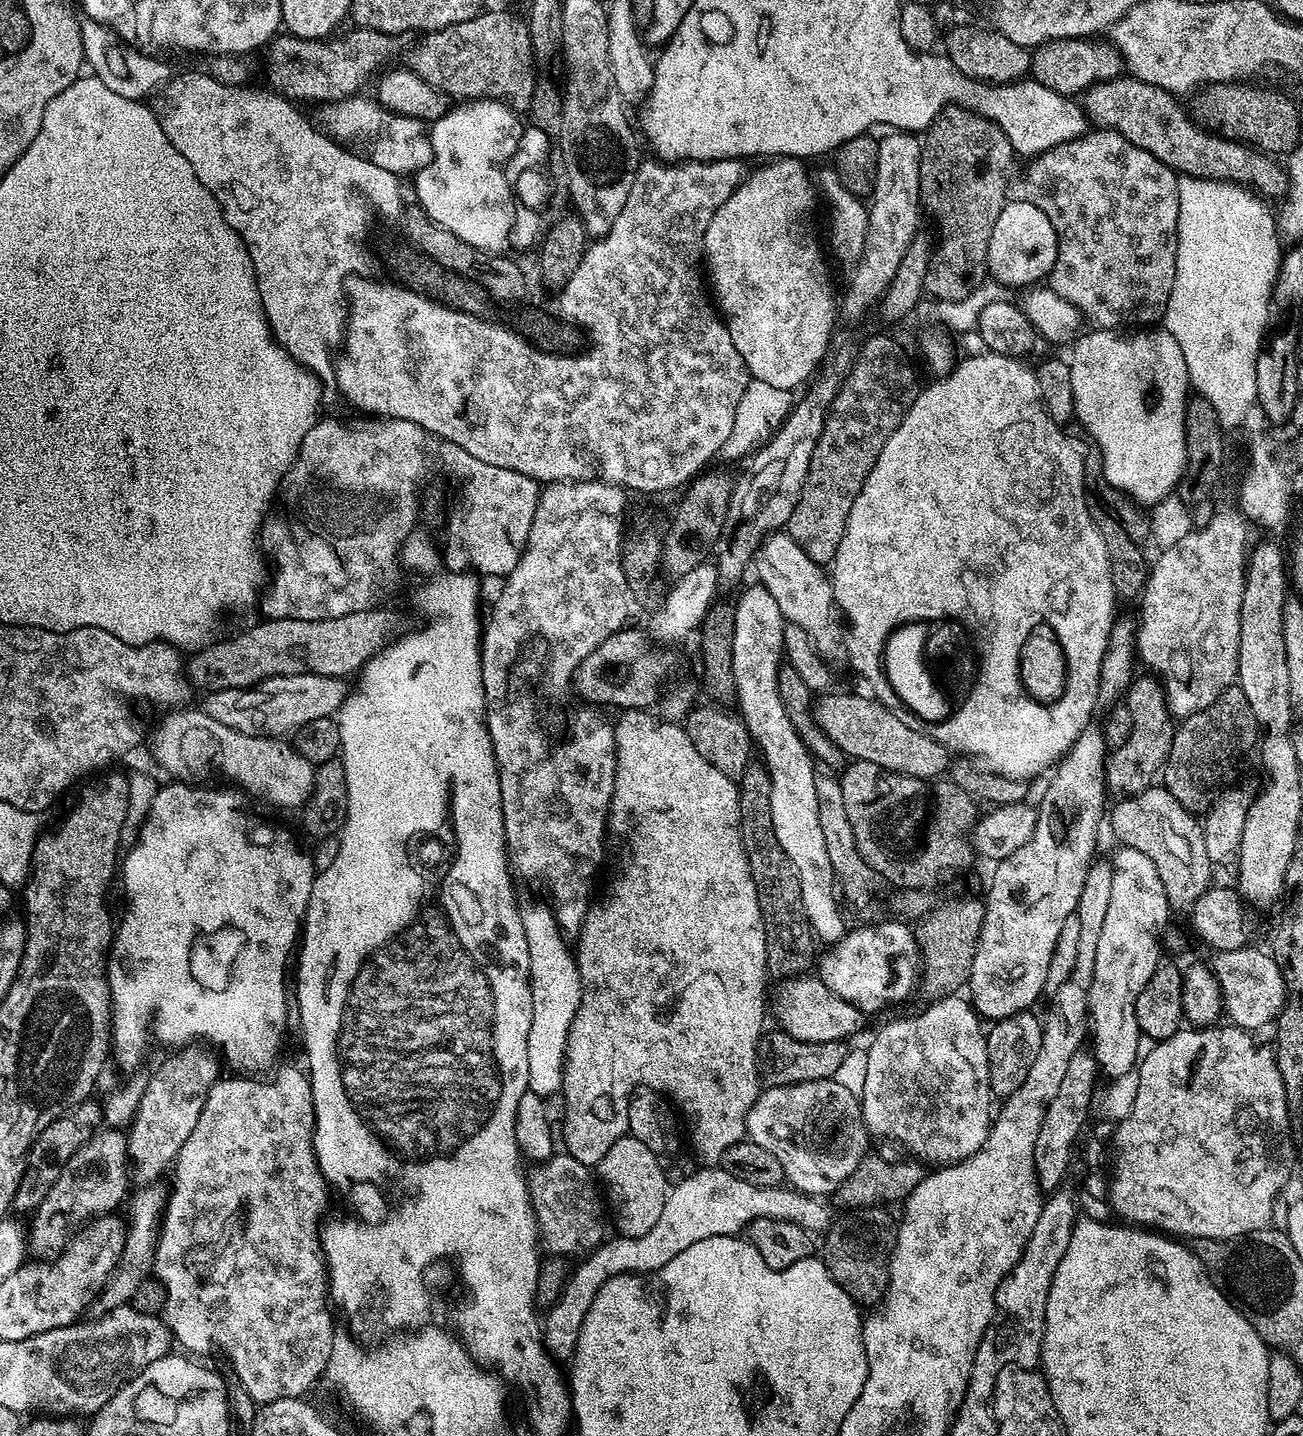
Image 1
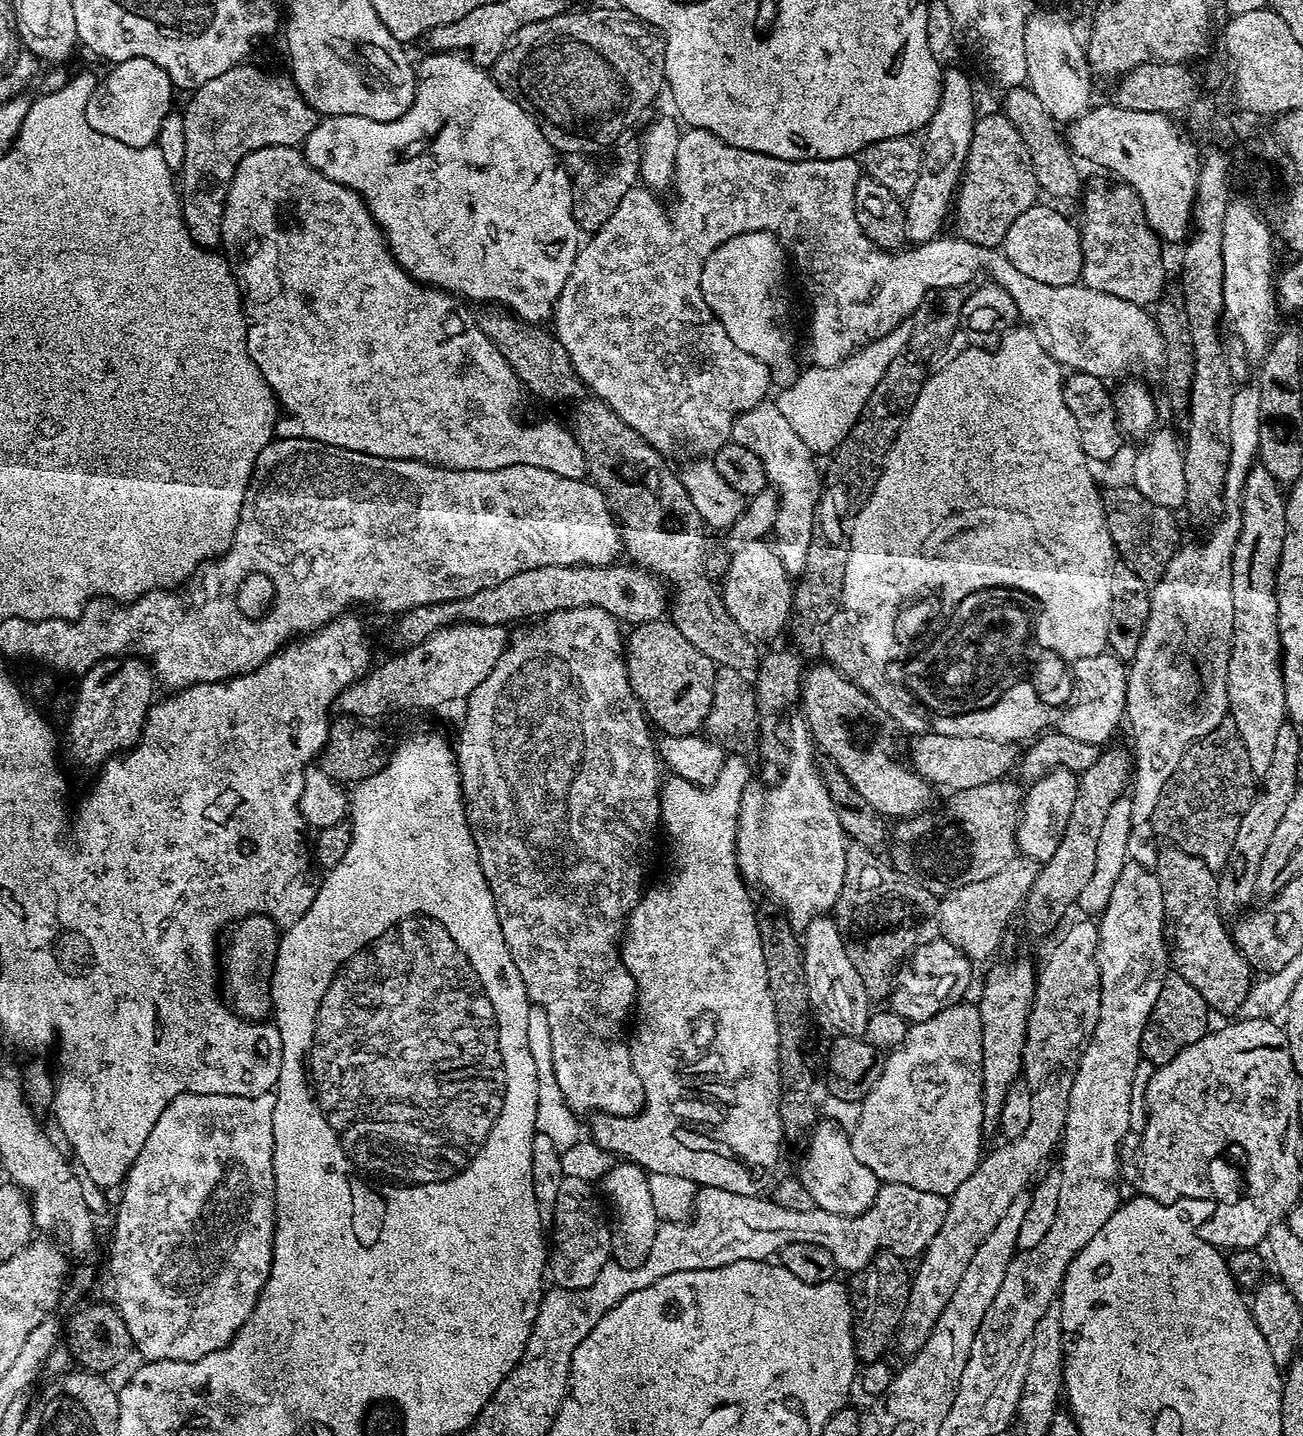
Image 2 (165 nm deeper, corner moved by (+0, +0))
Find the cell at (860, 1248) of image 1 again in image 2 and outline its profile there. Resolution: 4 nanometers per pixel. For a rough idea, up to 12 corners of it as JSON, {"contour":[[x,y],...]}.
{"contour":[[881,1250],[847,1277],[861,1365],[885,1359],[910,1268]]}

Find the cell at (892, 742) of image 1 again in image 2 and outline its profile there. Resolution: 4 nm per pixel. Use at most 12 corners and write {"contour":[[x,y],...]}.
{"contour":[[913,735],[912,771],[949,793],[1003,780],[1016,744]]}

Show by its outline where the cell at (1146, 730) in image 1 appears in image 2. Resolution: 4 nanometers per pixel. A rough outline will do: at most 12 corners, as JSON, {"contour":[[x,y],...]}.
{"contour":[[1127,747],[1079,773],[1058,850],[1024,898],[1024,928],[1044,936],[1094,874],[1106,813],[1129,791]]}

